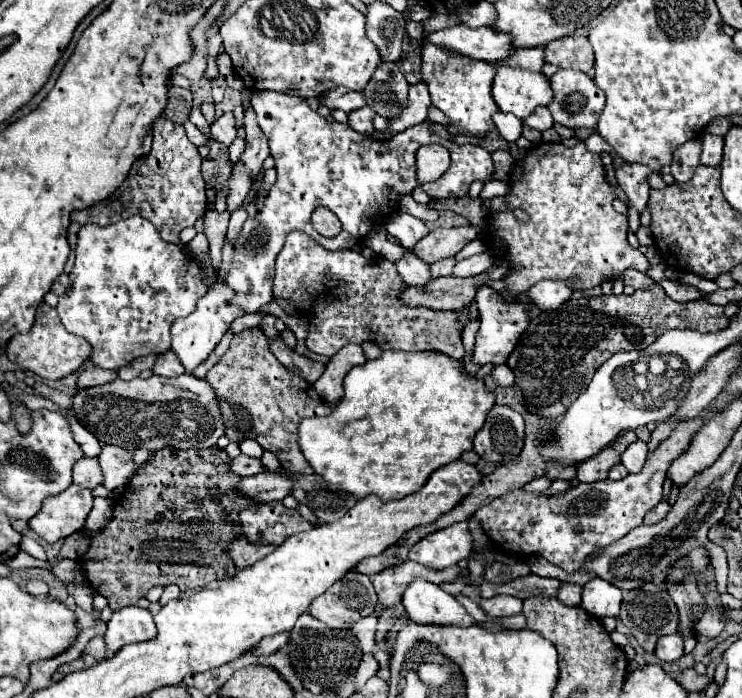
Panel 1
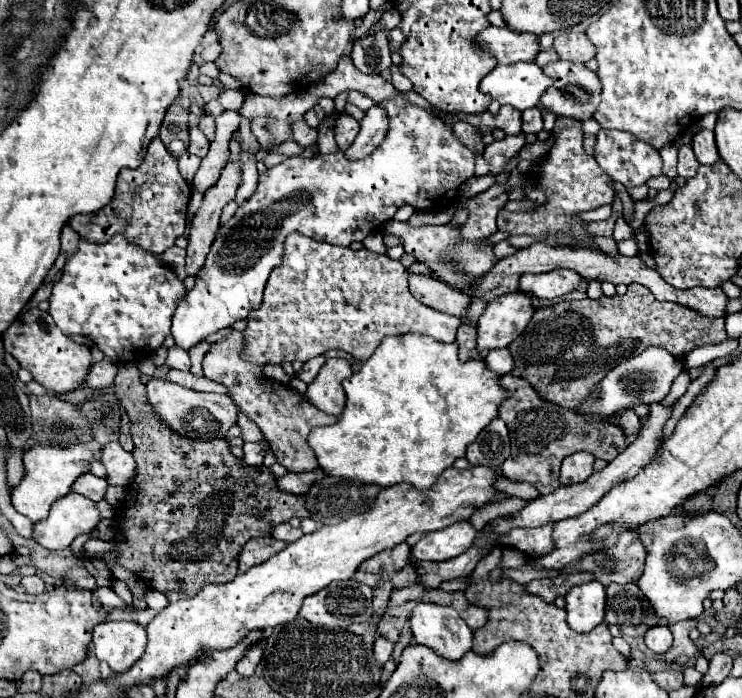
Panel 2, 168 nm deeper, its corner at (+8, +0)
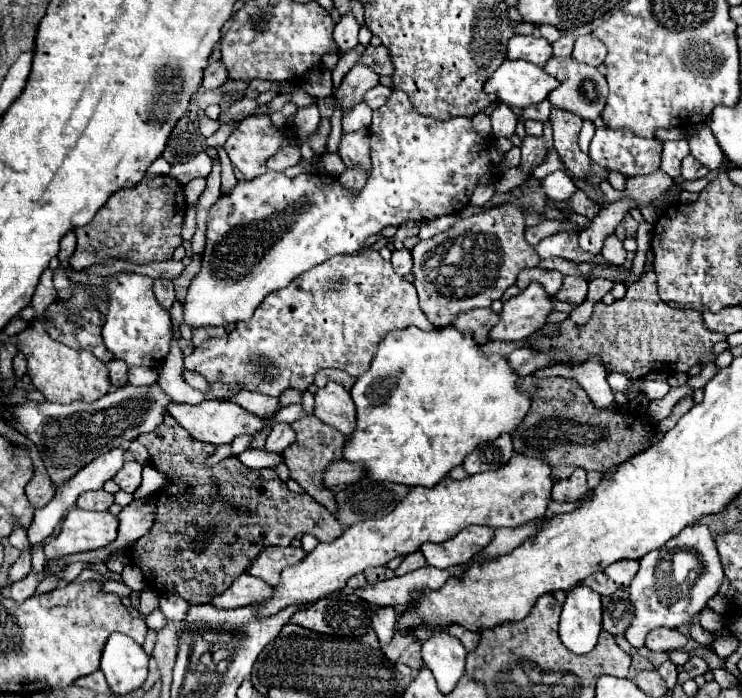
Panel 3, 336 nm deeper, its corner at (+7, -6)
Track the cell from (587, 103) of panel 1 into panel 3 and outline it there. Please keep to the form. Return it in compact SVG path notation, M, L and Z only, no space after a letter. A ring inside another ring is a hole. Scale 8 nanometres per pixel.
M554 56L546 62L544 70L548 74L552 74L554 78L564 78L560 82L560 86L554 92L550 92L550 96L548 96L552 106L574 112L584 120L596 120L602 114L602 110L606 106L606 96L608 96L608 84L606 84L606 78L594 66L580 64L574 58L556 58Z

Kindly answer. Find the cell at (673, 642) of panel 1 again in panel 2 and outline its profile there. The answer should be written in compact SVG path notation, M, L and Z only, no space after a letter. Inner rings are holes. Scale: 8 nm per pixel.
M655 626L655 628L651 628L651 632L647 632L647 636L645 636L645 644L647 644L647 648L651 652L663 656L671 648L671 644L673 644L671 630L667 626Z

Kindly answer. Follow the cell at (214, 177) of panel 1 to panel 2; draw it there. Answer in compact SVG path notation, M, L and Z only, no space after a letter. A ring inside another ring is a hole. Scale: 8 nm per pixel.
M183 154L183 156L179 158L179 172L181 172L181 176L183 176L187 182L193 180L193 176L195 176L195 172L197 172L199 166L201 166L201 158L195 156L195 154Z

